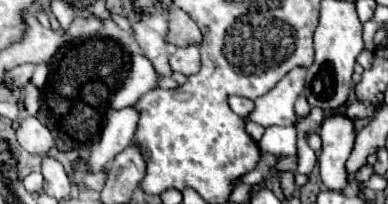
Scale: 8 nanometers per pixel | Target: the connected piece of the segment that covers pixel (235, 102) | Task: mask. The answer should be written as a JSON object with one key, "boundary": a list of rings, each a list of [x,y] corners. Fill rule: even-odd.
{"boundary":[[[231,95],[231,97],[229,97],[229,107],[231,107],[239,117],[245,117],[245,115],[253,109],[253,101],[251,101],[251,99],[245,99],[245,97],[235,97],[235,95]]]}

